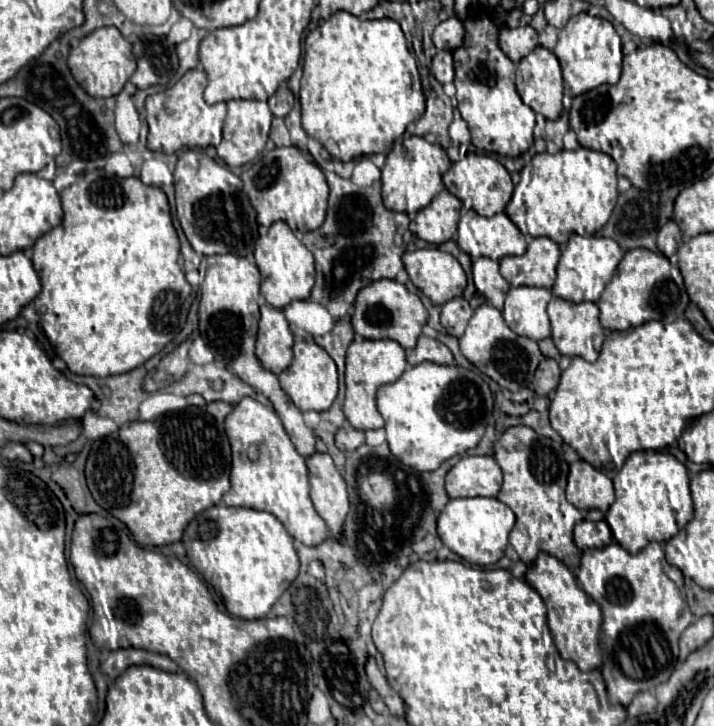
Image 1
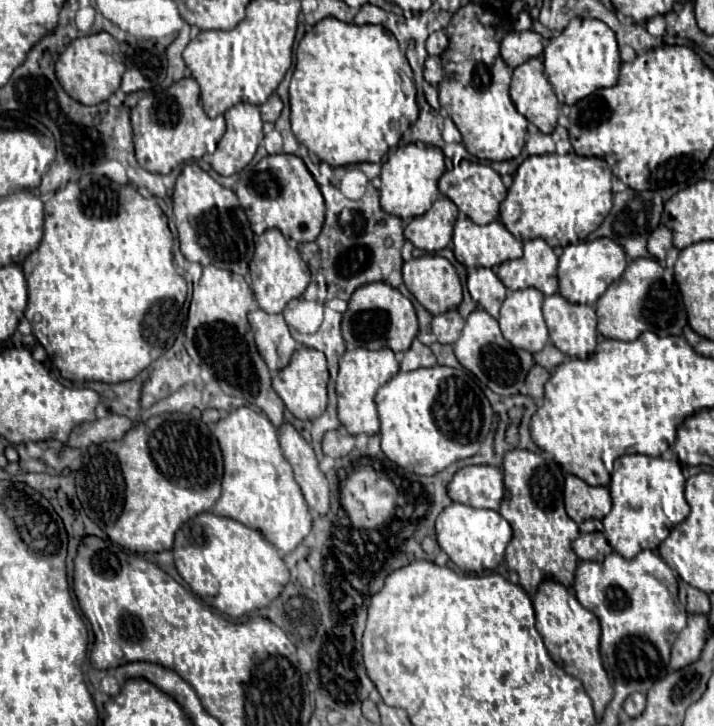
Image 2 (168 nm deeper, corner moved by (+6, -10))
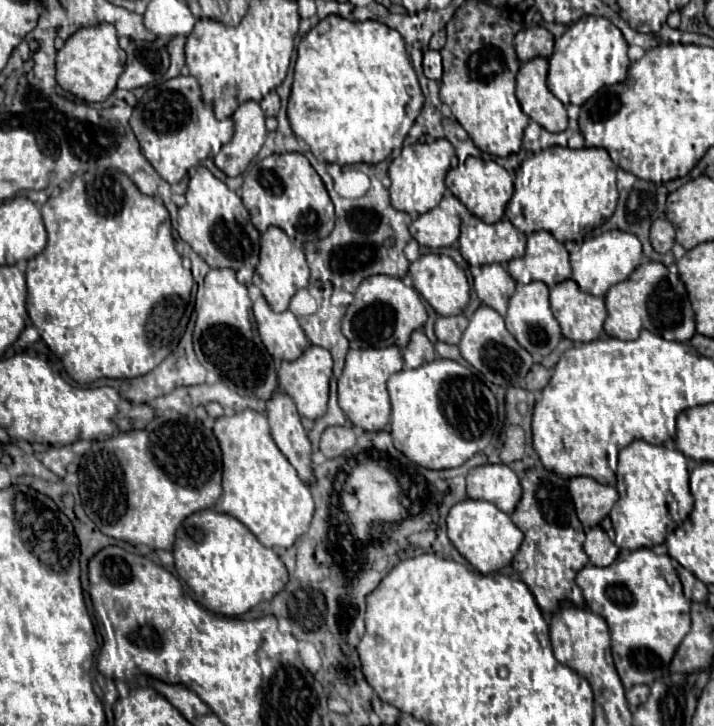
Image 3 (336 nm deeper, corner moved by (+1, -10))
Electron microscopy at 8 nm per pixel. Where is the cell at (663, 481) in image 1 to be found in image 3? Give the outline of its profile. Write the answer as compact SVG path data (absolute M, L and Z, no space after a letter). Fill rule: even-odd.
M634 440L632 444L620 450L616 476L618 476L616 488L620 492L620 500L614 504L610 518L614 524L614 532L616 532L614 542L618 548L638 550L638 548L652 548L656 544L662 544L666 540L668 524L670 524L668 510L672 512L676 522L686 520L688 514L692 512L694 500L688 488L688 462L686 456L676 448L654 446L644 440ZM652 470L656 480L652 478Z

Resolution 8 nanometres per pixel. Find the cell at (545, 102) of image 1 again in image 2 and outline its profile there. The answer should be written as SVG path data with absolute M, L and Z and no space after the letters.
M531 58L515 68L511 80L511 100L515 108L541 132L549 134L555 130L561 110L541 58Z

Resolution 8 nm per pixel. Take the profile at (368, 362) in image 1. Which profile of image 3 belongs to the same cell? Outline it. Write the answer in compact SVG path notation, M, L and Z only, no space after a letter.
M396 346L348 350L344 372L338 378L338 404L342 406L344 414L356 428L364 428L368 432L378 432L388 424L390 398L388 398L386 382L394 372L400 372L402 368L404 368L404 360Z

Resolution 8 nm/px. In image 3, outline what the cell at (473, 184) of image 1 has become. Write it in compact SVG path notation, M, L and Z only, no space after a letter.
M472 156L462 166L456 166L448 172L446 186L474 216L490 224L502 220L504 208L514 192L512 178L500 164L496 164L494 160L482 160L482 158L472 158Z

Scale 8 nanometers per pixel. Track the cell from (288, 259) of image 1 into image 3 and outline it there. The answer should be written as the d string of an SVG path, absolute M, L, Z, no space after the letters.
M270 226L270 230L266 230L260 237L260 254L258 266L256 266L256 272L254 272L254 284L262 290L264 298L268 300L268 304L272 306L272 310L276 312L284 312L288 310L288 304L290 304L290 298L300 290L300 288L306 288L308 286L308 278L310 278L310 270L308 270L308 264L306 264L306 257L303 250L303 243L301 242L301 248L296 241L286 236L284 230L278 230L276 226Z

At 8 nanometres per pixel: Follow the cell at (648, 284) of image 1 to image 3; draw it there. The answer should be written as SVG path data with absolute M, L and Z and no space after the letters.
M652 260L642 262L624 282L614 284L606 292L604 302L608 310L604 330L612 338L636 340L642 328L652 330L654 334L676 342L688 342L696 334L696 316L690 308L690 302L688 298L678 296L670 288L668 268L664 268L662 262L652 262Z

